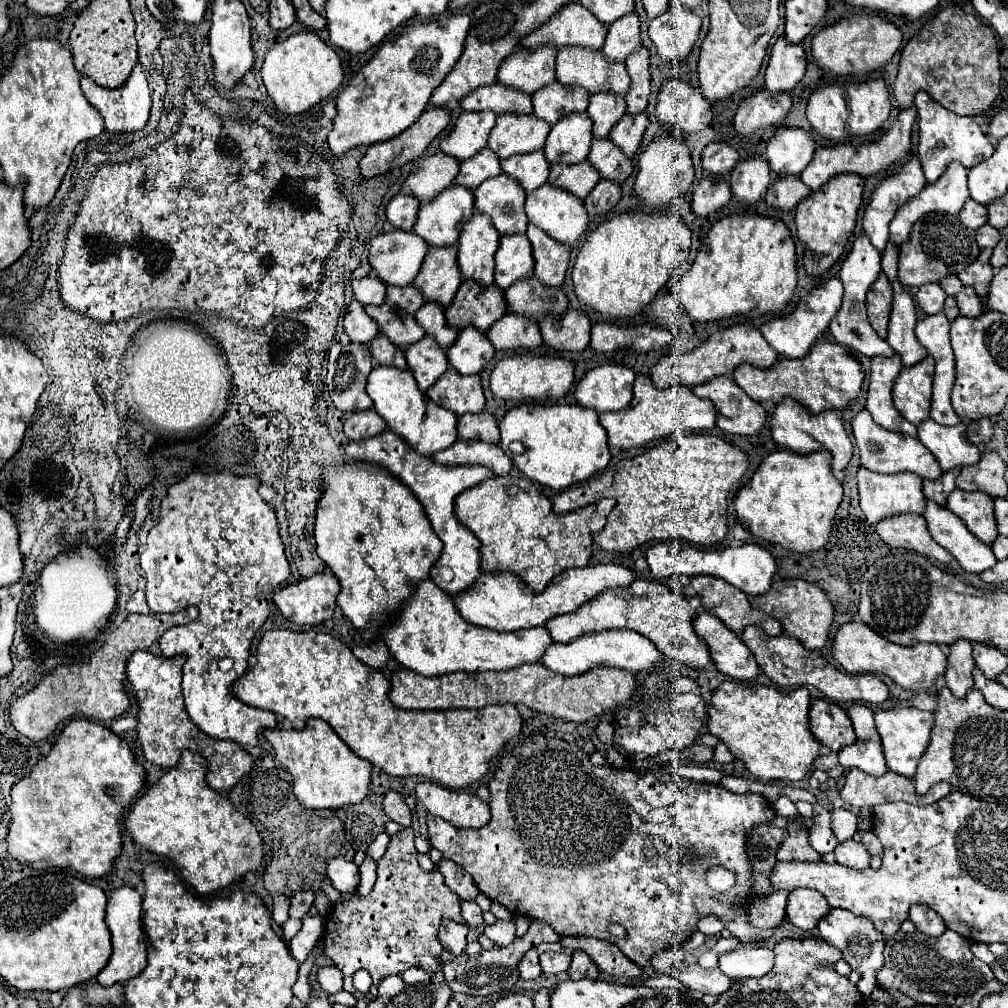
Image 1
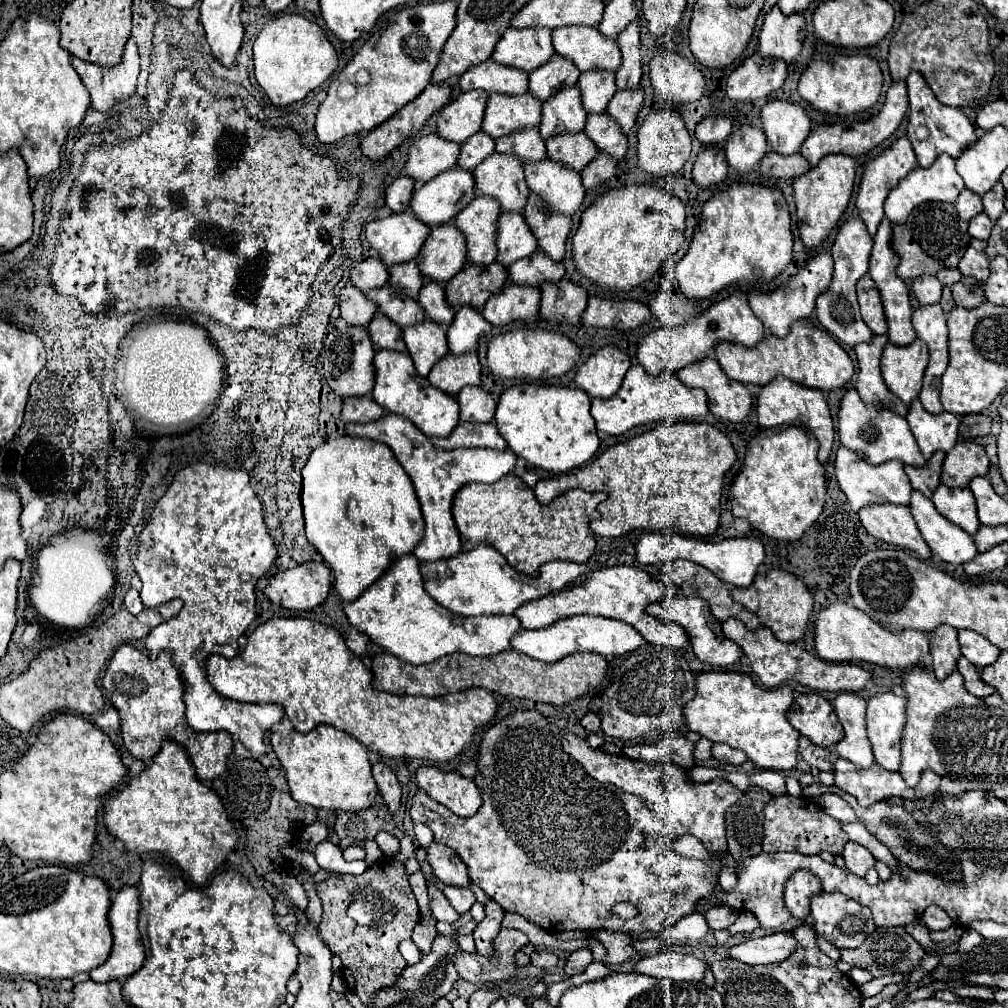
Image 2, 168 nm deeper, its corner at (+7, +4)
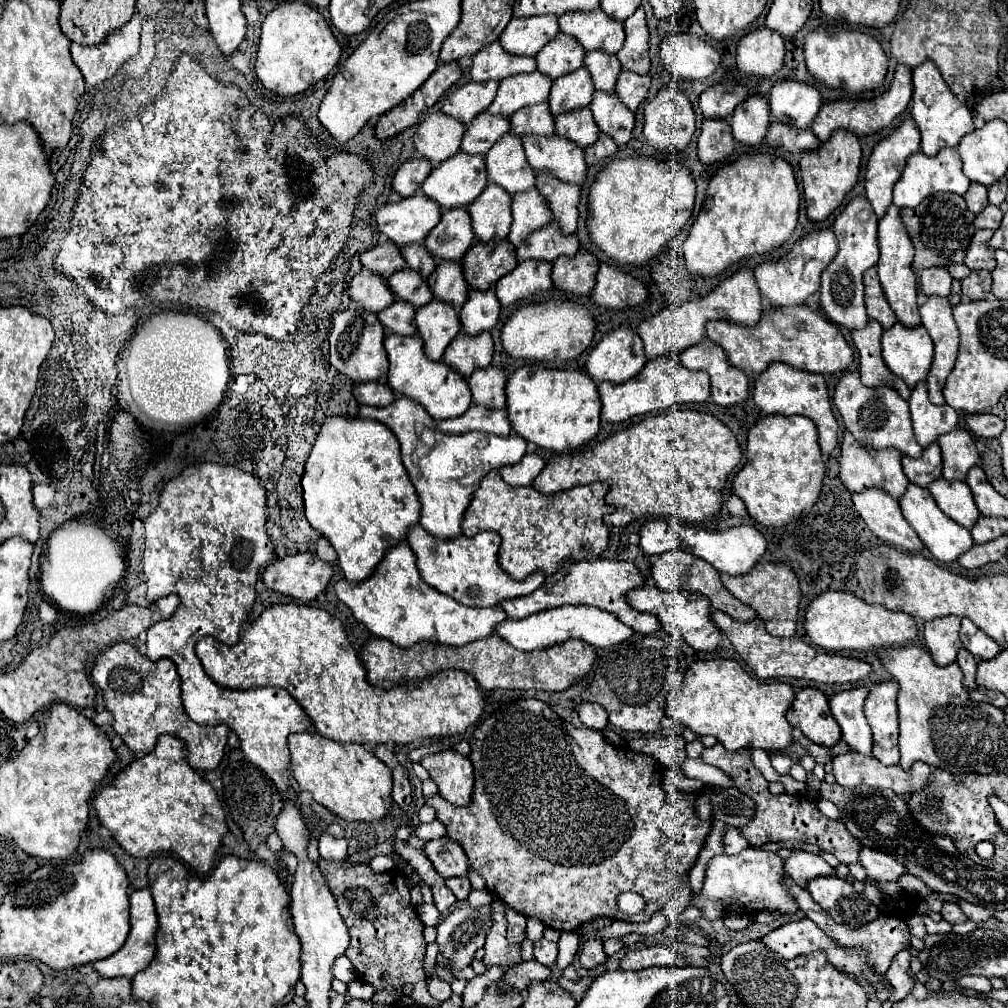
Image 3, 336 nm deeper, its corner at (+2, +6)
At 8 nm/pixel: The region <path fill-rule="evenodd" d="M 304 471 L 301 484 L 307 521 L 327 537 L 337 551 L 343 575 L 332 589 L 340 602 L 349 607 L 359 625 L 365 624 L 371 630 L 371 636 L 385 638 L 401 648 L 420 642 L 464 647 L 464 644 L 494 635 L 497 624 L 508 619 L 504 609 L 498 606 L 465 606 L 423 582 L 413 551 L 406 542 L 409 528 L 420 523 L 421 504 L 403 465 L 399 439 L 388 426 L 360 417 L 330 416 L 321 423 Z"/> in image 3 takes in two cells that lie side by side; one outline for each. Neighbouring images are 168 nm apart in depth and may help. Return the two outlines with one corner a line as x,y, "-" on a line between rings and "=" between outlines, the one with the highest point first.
330,416
321,423
304,471
301,484
307,521
314,530
327,537
337,551
338,565
349,582
362,582
369,578
385,556
385,551
406,540
412,524
420,523
421,504
403,465
399,439
382,422
=
406,540
385,551
385,556
369,578
354,583
342,576
332,589
340,602
349,607
359,625
365,624
371,630
371,636
385,638
401,648
410,648
420,642
464,647
464,644
494,635
497,624
508,619
504,609
498,606
465,606
423,582

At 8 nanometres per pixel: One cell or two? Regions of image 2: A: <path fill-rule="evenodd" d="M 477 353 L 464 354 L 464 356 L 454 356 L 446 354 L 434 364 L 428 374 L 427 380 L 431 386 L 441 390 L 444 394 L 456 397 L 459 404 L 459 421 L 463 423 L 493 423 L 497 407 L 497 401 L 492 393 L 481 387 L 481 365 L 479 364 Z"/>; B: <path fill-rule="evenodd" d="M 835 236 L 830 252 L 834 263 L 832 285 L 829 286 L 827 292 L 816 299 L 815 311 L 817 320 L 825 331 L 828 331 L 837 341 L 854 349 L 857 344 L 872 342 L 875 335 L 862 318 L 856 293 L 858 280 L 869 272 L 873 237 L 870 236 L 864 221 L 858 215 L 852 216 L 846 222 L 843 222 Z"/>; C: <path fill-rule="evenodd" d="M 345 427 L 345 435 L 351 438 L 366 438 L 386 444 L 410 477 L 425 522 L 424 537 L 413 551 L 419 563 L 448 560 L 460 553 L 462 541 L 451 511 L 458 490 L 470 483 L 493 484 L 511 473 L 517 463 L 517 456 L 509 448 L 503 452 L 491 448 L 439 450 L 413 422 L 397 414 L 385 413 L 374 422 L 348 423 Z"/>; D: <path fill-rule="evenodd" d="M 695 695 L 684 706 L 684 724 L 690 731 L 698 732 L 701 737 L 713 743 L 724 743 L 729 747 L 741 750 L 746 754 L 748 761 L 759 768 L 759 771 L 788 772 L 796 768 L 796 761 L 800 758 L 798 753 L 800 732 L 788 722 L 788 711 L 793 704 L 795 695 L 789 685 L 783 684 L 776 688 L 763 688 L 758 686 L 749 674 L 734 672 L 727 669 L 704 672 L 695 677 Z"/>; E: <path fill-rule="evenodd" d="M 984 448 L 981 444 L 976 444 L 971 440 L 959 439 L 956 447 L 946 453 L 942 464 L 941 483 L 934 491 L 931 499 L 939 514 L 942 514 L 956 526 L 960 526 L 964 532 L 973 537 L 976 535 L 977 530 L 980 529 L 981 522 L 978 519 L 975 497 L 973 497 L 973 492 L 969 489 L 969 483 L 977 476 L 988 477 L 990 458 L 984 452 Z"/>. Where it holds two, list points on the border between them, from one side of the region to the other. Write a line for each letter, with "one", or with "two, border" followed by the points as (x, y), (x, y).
A: two, border (480, 386), (467, 385), (456, 397)
B: one
C: one
D: one
E: two, border (940, 483), (950, 487), (968, 487)

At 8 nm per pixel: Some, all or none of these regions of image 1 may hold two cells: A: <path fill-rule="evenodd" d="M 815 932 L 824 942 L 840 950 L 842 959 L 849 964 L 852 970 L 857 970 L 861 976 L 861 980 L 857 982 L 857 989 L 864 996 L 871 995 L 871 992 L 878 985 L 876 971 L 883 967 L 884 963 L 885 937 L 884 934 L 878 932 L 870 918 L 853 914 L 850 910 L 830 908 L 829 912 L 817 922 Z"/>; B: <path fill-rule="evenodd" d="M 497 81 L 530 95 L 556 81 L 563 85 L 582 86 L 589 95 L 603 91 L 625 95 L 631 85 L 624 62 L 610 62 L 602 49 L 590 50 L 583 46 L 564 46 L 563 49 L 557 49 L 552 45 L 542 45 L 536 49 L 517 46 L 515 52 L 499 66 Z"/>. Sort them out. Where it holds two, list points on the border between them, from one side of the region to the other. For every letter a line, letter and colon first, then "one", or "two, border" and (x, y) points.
A: one
B: two, border (558, 49), (555, 57), (556, 80)

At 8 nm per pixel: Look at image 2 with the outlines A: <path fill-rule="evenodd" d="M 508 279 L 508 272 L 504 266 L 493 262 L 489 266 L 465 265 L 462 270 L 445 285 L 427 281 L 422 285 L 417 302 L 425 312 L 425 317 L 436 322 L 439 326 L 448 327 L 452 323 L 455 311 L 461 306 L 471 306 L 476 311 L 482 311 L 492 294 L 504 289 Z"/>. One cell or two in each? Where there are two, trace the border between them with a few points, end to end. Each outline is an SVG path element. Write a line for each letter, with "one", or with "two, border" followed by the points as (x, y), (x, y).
A: two, border (443, 285), (444, 297), (455, 310)

